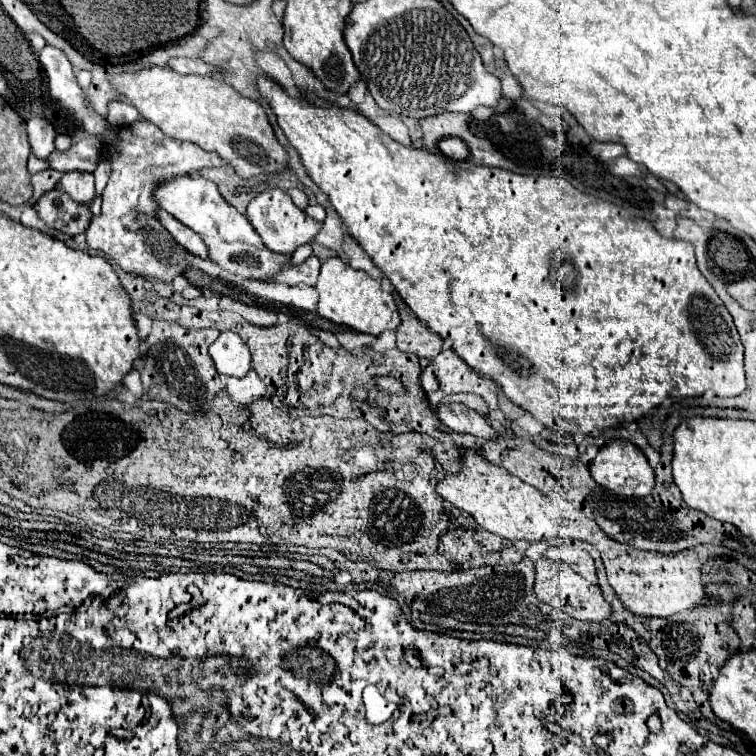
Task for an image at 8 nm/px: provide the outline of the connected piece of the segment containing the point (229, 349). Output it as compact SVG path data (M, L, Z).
M222 332L218 340L214 340L208 348L210 358L214 360L214 366L218 374L226 376L244 376L250 370L250 350L242 342L242 338L236 332Z

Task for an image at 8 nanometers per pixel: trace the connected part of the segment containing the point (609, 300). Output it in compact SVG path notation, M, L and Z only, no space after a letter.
M256 76L256 90L270 104L280 130L288 138L290 146L298 152L308 176L330 198L330 204L340 214L342 222L348 228L348 234L360 242L362 250L372 258L376 268L382 270L382 274L390 280L390 284L410 306L410 310L432 332L440 334L444 340L450 340L454 352L470 368L502 384L502 392L514 404L528 410L544 426L552 428L554 432L594 436L622 422L636 422L656 406L664 406L668 402L690 396L702 396L706 390L714 390L716 396L722 398L738 396L740 392L744 392L744 346L740 342L732 316L726 312L726 306L708 284L708 280L700 274L690 242L664 238L648 220L630 214L622 206L584 194L562 178L522 176L490 166L456 168L440 154L428 152L424 148L404 146L392 140L374 122L370 122L356 110L340 108L336 104L318 106L310 98L288 96L284 86L268 76Z

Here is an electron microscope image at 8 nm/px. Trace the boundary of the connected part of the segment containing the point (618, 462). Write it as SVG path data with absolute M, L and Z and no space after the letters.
M612 440L602 446L596 458L590 462L590 474L600 486L618 496L648 496L654 488L654 470L650 468L642 450L628 440Z

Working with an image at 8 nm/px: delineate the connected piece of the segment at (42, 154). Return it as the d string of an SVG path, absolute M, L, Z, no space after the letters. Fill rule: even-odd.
M38 116L30 118L26 124L28 124L28 138L30 138L32 154L38 158L46 158L54 150L54 138L56 138L54 126Z

